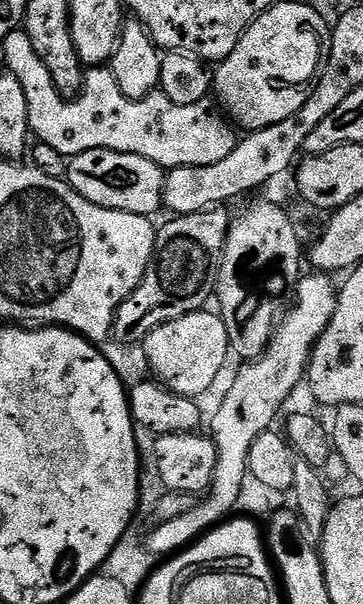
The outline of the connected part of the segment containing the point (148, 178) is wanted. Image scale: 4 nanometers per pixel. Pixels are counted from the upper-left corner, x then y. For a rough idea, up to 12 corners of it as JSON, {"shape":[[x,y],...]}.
{"shape":[[107,149],[69,158],[88,203],[153,218],[166,173]]}

